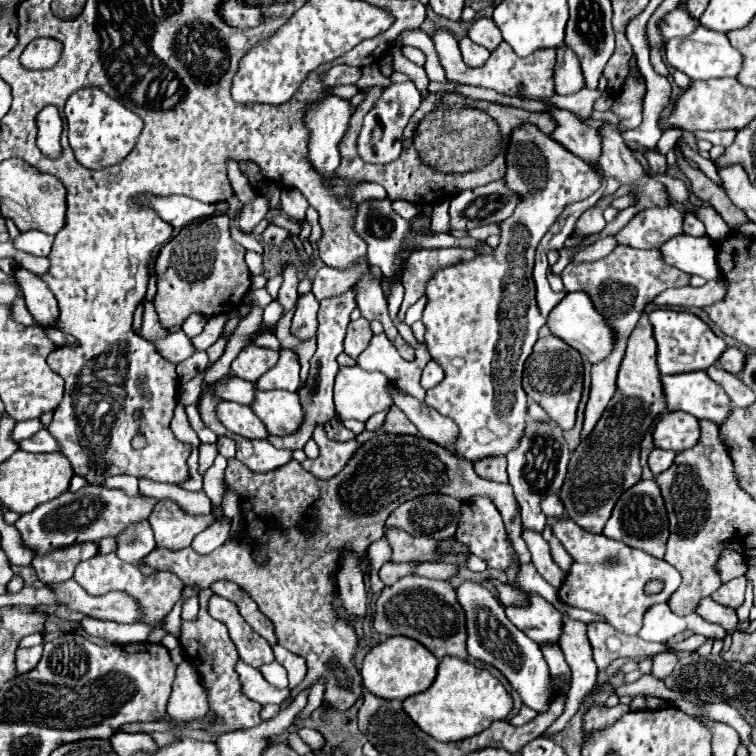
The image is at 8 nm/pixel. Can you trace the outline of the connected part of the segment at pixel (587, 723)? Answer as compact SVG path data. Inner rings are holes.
M618 704L614 708L604 708L604 706L592 706L586 716L584 716L584 730L590 732L590 730L598 730L598 728L604 728L604 726L610 726L614 724L622 714L626 714L630 708L624 706L624 704Z

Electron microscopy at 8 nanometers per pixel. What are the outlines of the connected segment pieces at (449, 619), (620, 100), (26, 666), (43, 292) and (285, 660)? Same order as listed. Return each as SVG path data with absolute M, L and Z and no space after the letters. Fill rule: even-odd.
M404 576L396 584L386 586L376 602L374 628L382 636L414 638L424 644L438 660L444 656L468 660L466 616L450 582L428 580L422 576Z
M630 78L622 90L622 94L614 100L612 112L618 116L620 124L618 130L626 132L630 128L636 128L642 122L642 96L646 92L646 86L642 82L636 82Z
M32 646L32 648L18 648L16 650L16 672L24 674L30 672L38 660L42 658L42 646Z
M18 268L14 276L24 290L26 306L28 306L30 314L34 316L36 325L46 327L48 324L52 324L54 320L58 320L60 312L58 312L56 298L48 290L48 286L42 282L42 278L38 278L36 274L32 274L24 268Z
M274 646L274 656L288 670L288 686L298 686L306 676L306 662L282 646Z

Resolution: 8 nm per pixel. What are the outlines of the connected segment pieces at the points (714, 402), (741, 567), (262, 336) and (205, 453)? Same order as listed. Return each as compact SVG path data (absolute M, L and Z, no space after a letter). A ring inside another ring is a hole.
M706 372L662 376L662 386L668 410L684 410L696 418L708 418L716 424L722 424L732 410L726 392L710 380Z
M726 550L720 554L718 562L716 562L716 570L722 578L722 582L730 582L732 578L738 578L738 576L744 576L748 566L746 566L746 560L742 554L734 552L734 550Z
M268 331L259 333L252 343L257 346L268 347L274 350L279 350L281 348L275 334Z
M200 444L198 450L200 450L200 468L202 468L202 472L206 472L206 468L210 468L214 458L218 456L216 444Z

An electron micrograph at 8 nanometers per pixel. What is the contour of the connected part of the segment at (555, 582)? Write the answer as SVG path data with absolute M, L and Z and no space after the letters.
M522 529L522 538L528 548L530 548L532 564L536 566L538 574L540 574L548 584L552 584L554 588L560 588L560 586L562 586L562 580L566 578L566 574L554 564L552 556L550 556L549 544L540 533L531 530Z

